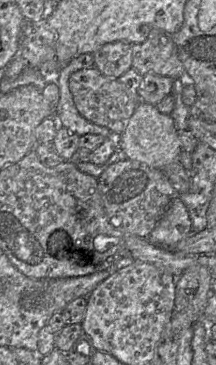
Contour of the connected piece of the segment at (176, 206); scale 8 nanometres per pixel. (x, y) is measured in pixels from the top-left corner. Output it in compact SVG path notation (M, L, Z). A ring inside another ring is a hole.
M175 196L165 214L150 233L148 240L157 246L170 249L191 234L188 210L182 200Z

